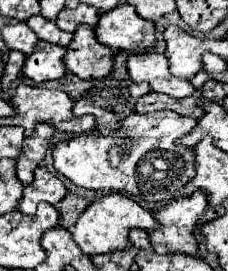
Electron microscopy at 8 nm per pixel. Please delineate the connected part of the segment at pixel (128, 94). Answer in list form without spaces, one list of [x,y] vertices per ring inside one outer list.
[[[102,78],[74,102],[72,114],[92,114],[96,118],[96,130],[108,136],[118,128],[122,118],[134,112],[136,100],[148,92],[148,84],[136,84],[128,78]]]

